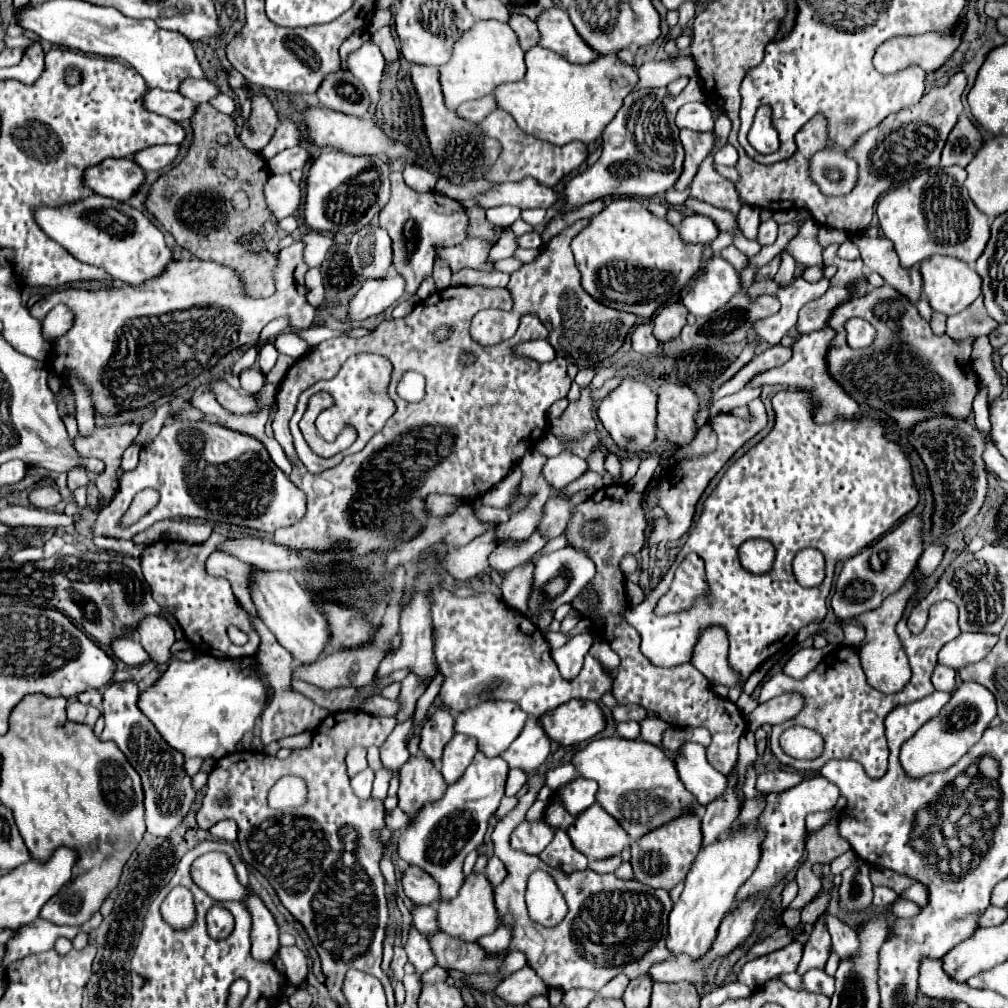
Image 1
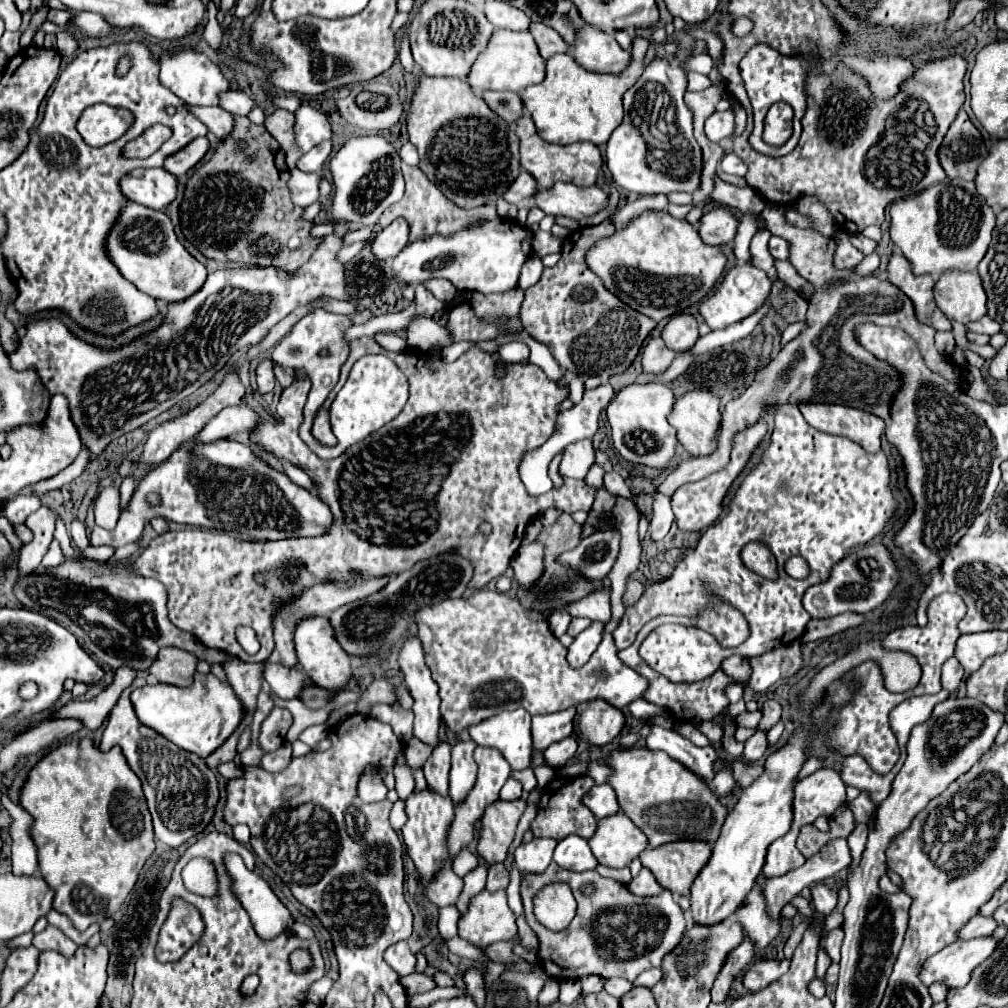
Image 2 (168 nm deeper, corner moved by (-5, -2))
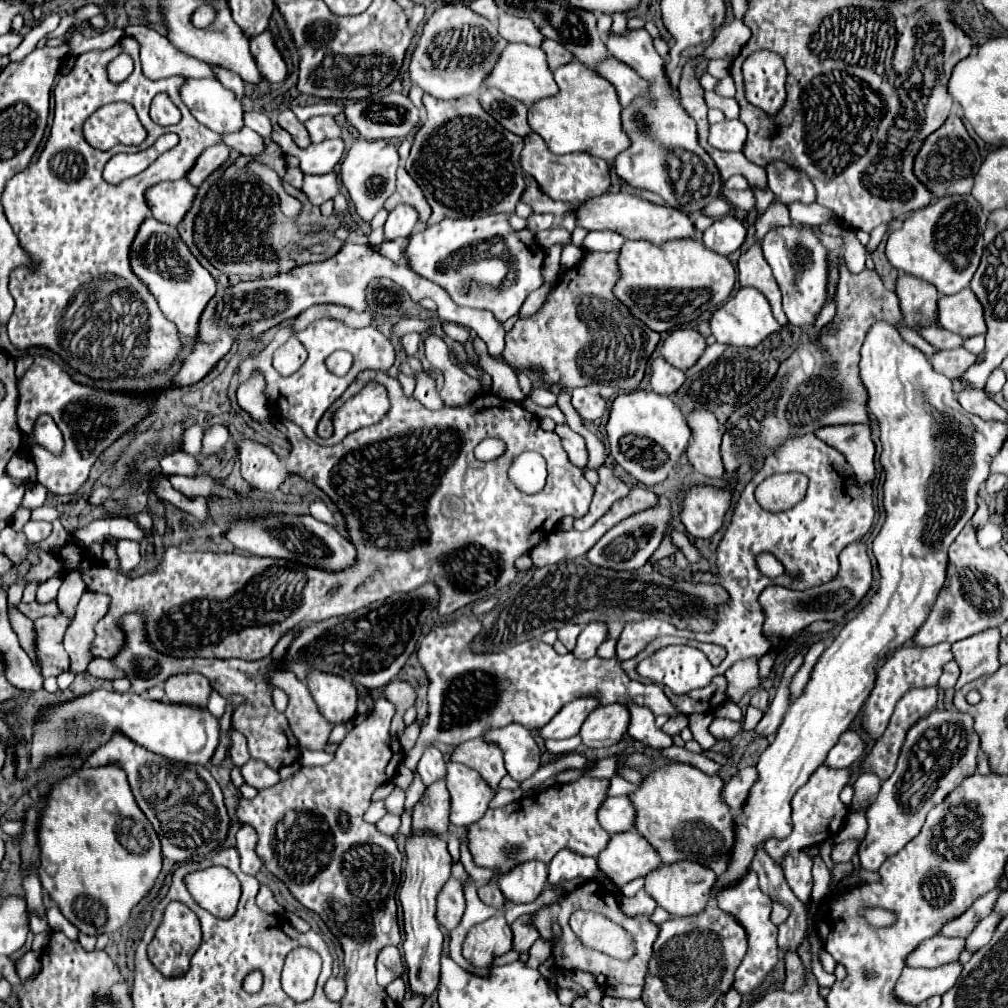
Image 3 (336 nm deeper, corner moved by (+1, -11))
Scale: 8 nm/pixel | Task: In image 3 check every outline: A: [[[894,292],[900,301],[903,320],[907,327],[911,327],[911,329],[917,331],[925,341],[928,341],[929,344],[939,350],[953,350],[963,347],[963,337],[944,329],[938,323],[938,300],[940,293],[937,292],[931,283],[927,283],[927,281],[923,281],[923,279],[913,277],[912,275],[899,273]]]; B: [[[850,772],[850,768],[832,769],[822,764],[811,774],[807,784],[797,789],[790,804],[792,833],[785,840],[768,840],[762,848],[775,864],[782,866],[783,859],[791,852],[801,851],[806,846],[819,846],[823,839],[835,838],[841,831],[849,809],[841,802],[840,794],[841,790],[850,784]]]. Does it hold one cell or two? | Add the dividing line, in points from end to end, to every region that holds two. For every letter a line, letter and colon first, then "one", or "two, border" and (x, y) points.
A: one
B: one

